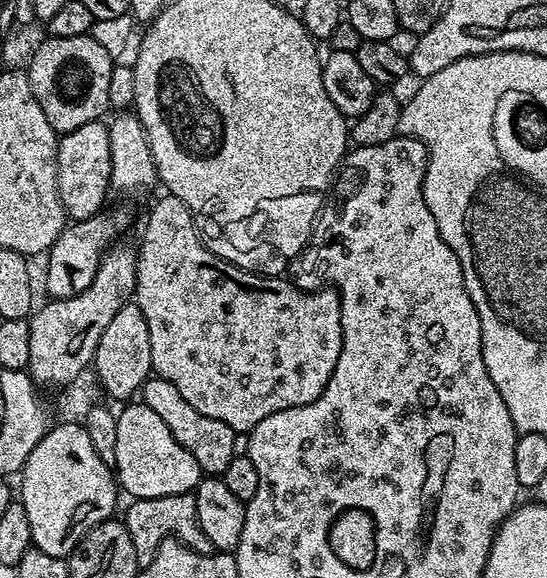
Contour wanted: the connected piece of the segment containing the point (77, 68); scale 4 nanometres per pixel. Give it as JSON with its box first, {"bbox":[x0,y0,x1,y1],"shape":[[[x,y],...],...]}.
{"bbox":[25,35,113,135],"shape":[[[90,35],[61,39],[47,37],[43,40],[31,64],[25,69],[33,95],[45,111],[45,119],[55,132],[62,135],[72,133],[85,123],[98,121],[109,109],[109,75],[113,68],[113,58],[107,54],[101,43],[94,41]]]}

